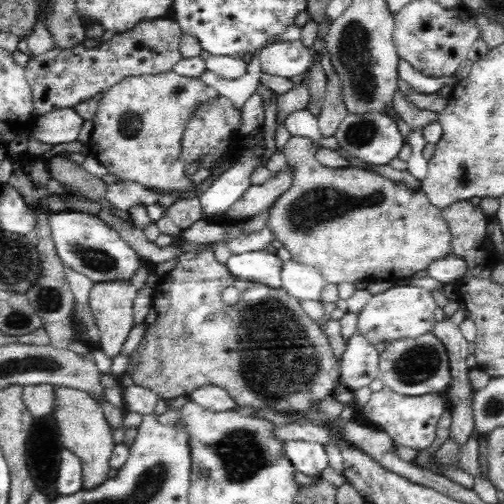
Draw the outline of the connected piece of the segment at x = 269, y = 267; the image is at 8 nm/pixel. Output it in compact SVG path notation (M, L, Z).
M266 250L231 255L227 262L232 277L238 281L261 283L266 287L282 288L282 260Z

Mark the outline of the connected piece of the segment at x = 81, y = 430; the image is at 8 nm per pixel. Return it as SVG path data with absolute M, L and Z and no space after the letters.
M54 388L54 410L52 412L58 423L61 444L64 449L73 452L82 467L81 489L98 488L103 481L110 479L110 456L117 445L112 439L112 427L106 421L101 406L96 399L84 391L75 388Z

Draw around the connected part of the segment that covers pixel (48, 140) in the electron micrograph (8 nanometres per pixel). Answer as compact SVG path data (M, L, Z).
M55 108L34 120L31 132L44 144L58 145L78 140L83 118L73 108Z

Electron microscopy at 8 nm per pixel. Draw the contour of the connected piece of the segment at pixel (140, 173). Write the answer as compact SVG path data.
M174 70L162 74L128 76L103 92L92 119L93 132L86 145L98 163L104 165L108 173L118 176L118 179L136 182L146 189L166 191L168 195L191 191L196 185L185 174L189 162L182 158L183 138L194 112L198 112L200 106L212 104L218 97L217 89L206 84L200 77L182 76Z

